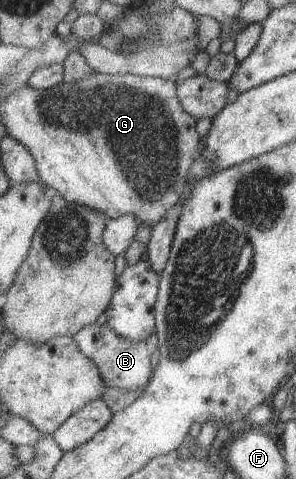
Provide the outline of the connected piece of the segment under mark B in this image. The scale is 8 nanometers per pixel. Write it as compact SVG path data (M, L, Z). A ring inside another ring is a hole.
M89 325L73 336L80 351L88 356L98 368L105 386L115 386L121 390L141 390L149 384L152 347L147 341L134 341L123 338L107 325Z

